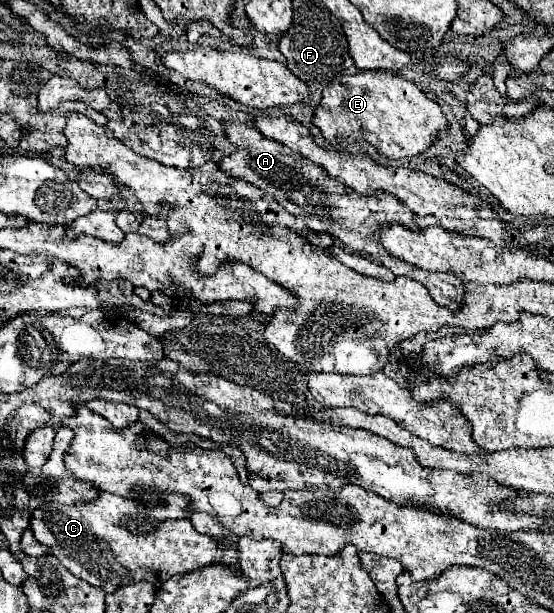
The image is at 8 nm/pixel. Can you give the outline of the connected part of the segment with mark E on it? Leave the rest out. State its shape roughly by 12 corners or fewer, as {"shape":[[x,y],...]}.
{"shape":[[336,75],[312,123],[330,143],[364,139],[412,157],[448,125],[412,81]]}

